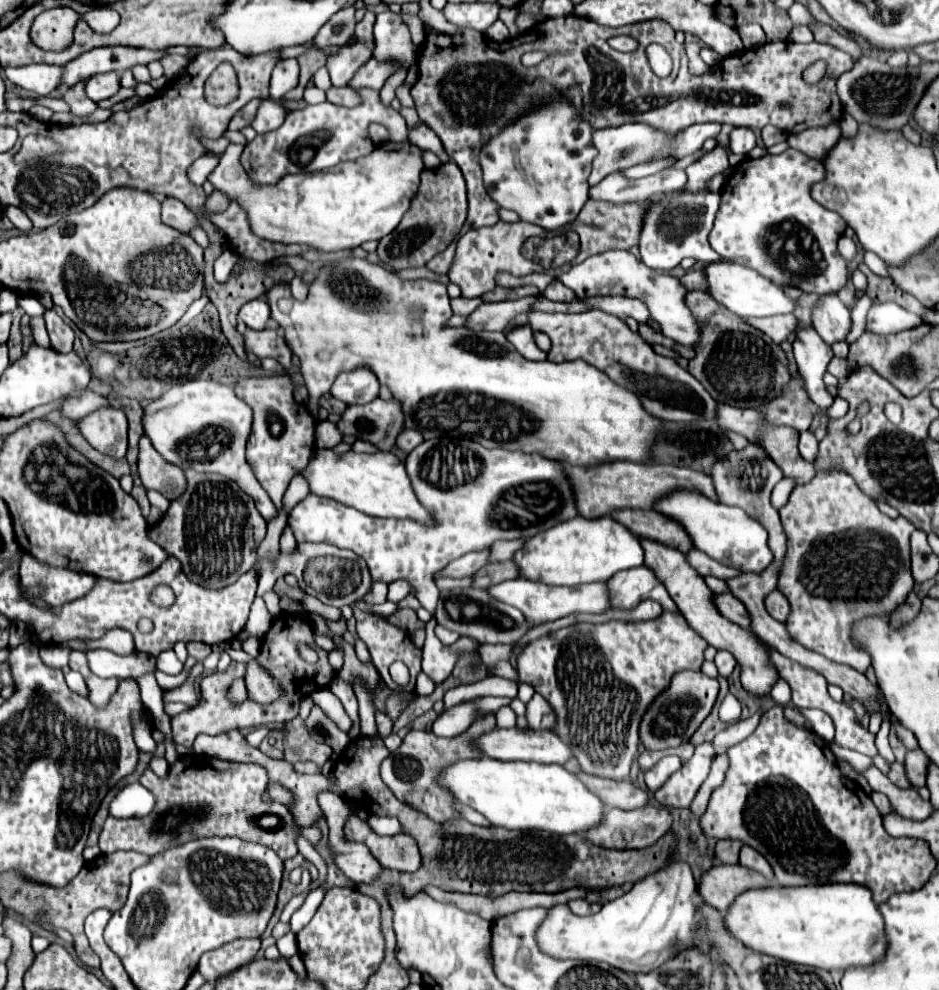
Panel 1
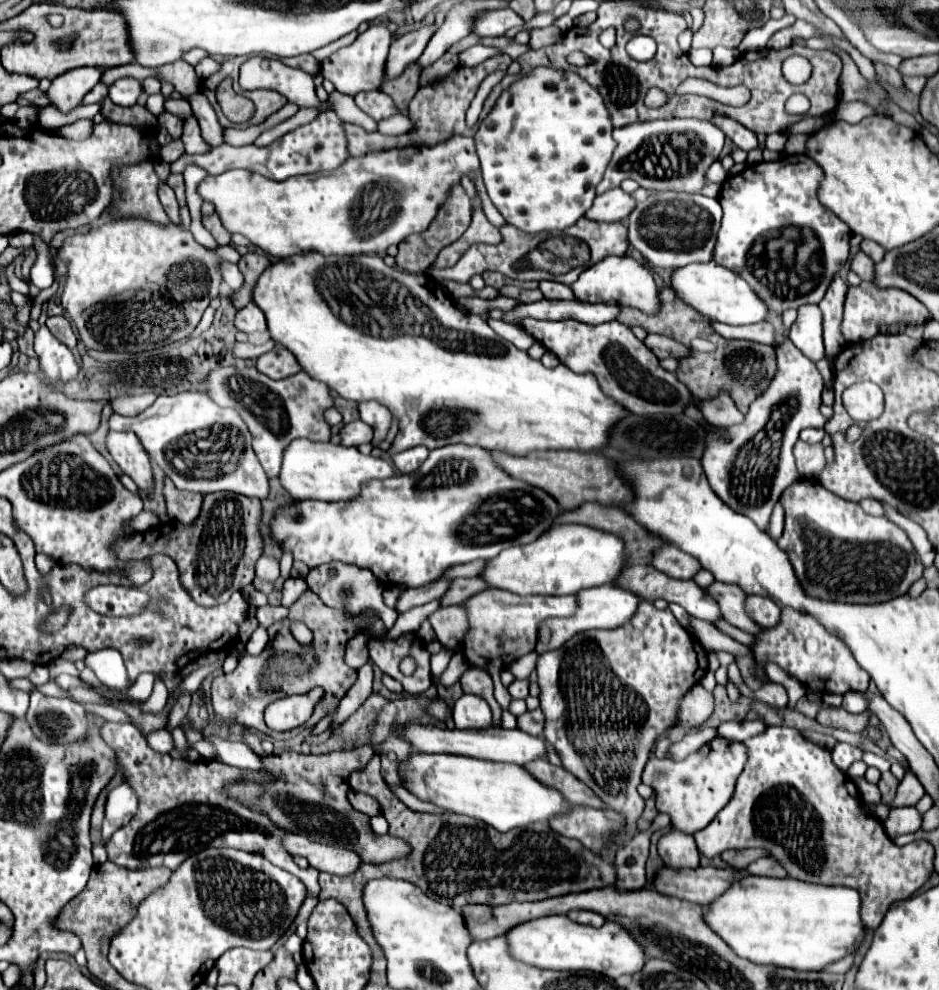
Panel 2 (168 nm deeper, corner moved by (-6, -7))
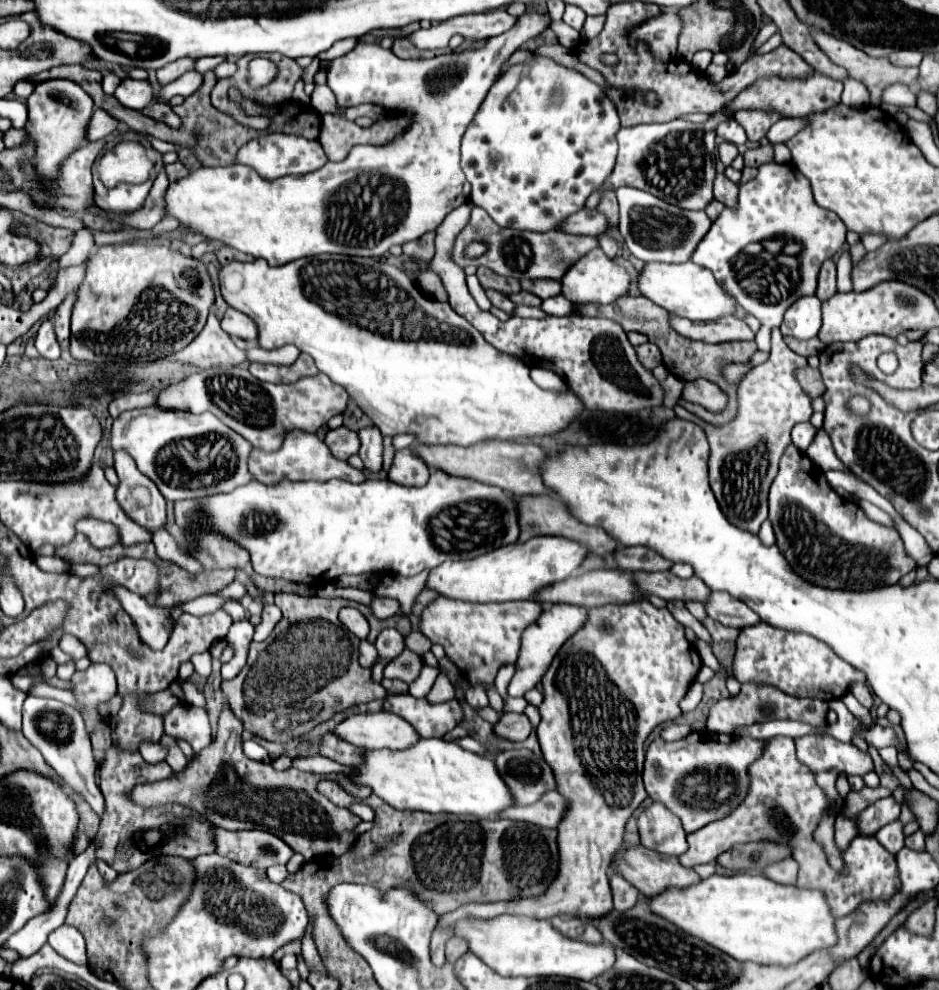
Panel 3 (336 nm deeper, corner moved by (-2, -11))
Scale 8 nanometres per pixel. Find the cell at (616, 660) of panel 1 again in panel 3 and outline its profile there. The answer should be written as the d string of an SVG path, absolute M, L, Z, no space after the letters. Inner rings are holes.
M650 601L648 603L624 603L624 605L606 605L606 607L596 607L596 609L590 609L590 617L588 617L588 623L576 633L572 635L562 647L560 651L556 653L552 665L548 667L548 671L544 673L542 677L542 695L544 695L544 701L542 705L538 707L542 719L540 719L540 725L536 729L538 733L538 741L540 741L540 747L542 747L542 753L544 753L544 759L548 761L548 765L552 767L554 775L556 775L556 781L560 783L558 791L570 799L570 809L568 809L568 815L564 817L564 823L560 823L558 827L558 843L560 843L560 875L556 877L556 883L552 883L552 891L548 891L548 895L542 895L540 899L520 899L520 901L508 901L508 903L470 903L470 905L464 905L456 911L450 911L450 913L444 913L440 915L440 921L438 921L438 927L434 929L432 933L432 945L430 945L430 953L432 953L432 961L436 965L442 967L444 963L444 945L448 939L454 937L454 925L460 921L460 919L494 919L494 917L500 917L500 915L522 915L522 917L532 917L532 919L552 919L556 915L572 915L572 917L578 917L578 919L600 919L602 915L606 915L608 911L612 911L612 893L610 893L610 885L608 885L608 871L610 871L610 861L612 857L616 855L616 851L622 849L624 845L624 833L626 833L626 823L628 819L632 817L632 813L638 809L638 805L648 797L646 791L644 791L644 785L642 785L642 765L644 765L644 743L648 739L648 735L652 733L652 729L660 723L666 723L666 721L676 721L678 717L682 717L682 709L680 709L680 701L682 697L686 695L686 691L690 689L690 685L694 683L700 667L702 667L702 661L700 661L700 655L698 651L694 649L694 645L690 645L684 637L684 627L672 617L672 613L668 609L656 609Z

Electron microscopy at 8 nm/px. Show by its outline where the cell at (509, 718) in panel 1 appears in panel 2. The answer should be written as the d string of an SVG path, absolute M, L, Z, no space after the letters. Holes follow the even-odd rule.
M484 589L470 599L464 601L464 611L468 611L468 635L464 635L462 653L470 667L478 667L488 671L494 681L494 697L500 707L508 709L510 695L500 683L500 673L508 669L518 657L530 653L536 647L538 637L538 623L548 617L570 617L576 611L576 597L544 597L544 595L514 595L508 591L498 589Z

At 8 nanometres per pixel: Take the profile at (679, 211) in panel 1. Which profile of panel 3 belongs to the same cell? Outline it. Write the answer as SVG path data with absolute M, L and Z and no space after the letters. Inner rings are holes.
M620 187L616 189L618 203L620 203L620 225L618 231L634 257L644 263L662 261L662 263L686 263L690 261L692 253L696 251L698 243L708 233L712 221L706 211L686 211L678 209L652 193L634 189L634 187Z

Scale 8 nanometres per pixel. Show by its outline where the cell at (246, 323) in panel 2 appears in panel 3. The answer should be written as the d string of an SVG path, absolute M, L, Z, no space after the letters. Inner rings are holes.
M228 307L228 311L224 313L222 329L228 335L236 335L240 339L256 339L258 337L256 323L248 315L244 315L244 313L240 313L240 311L232 309L232 307Z

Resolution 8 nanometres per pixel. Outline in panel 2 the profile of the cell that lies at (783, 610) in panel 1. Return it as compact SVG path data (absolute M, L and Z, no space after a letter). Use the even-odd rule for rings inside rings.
M748 595L744 607L748 607L748 615L752 615L752 621L760 627L774 627L780 621L780 607L768 597Z

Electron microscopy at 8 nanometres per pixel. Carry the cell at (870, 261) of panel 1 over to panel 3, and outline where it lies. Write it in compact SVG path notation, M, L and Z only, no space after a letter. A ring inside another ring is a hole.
M864 235L862 237L862 245L866 249L866 253L872 253L876 249L880 249L886 243L886 239L880 239L880 235Z

